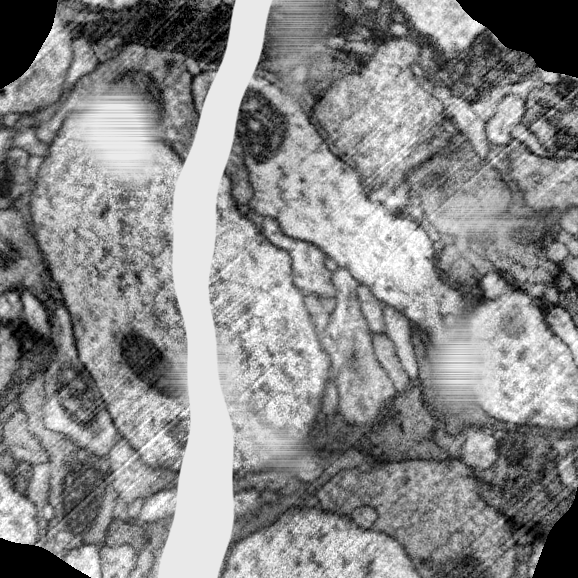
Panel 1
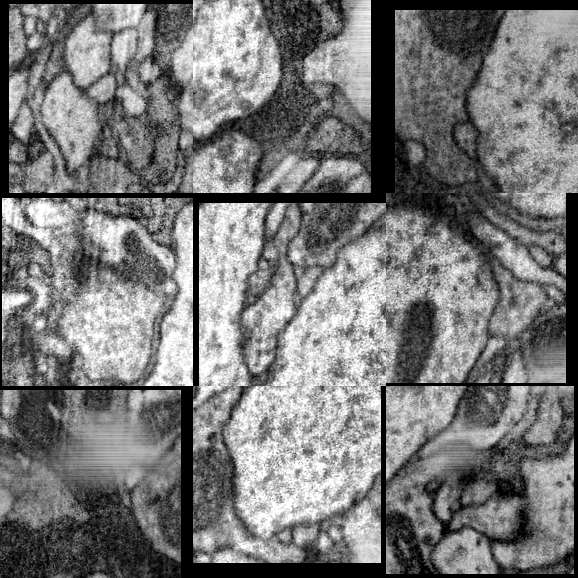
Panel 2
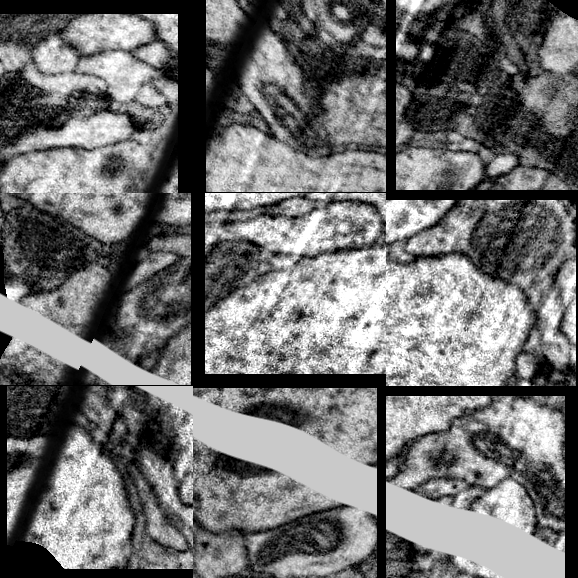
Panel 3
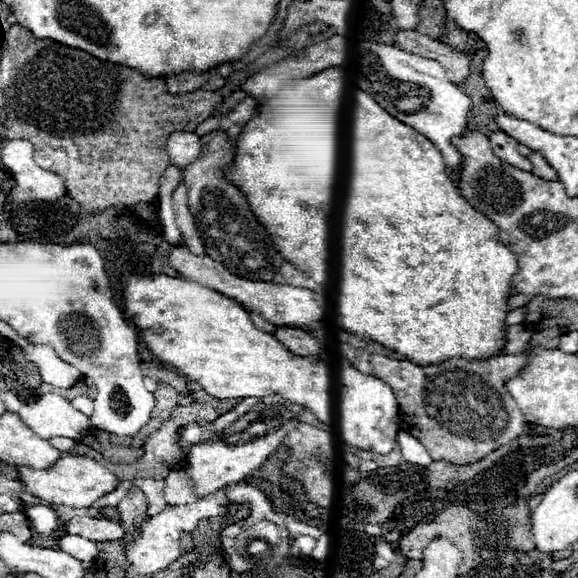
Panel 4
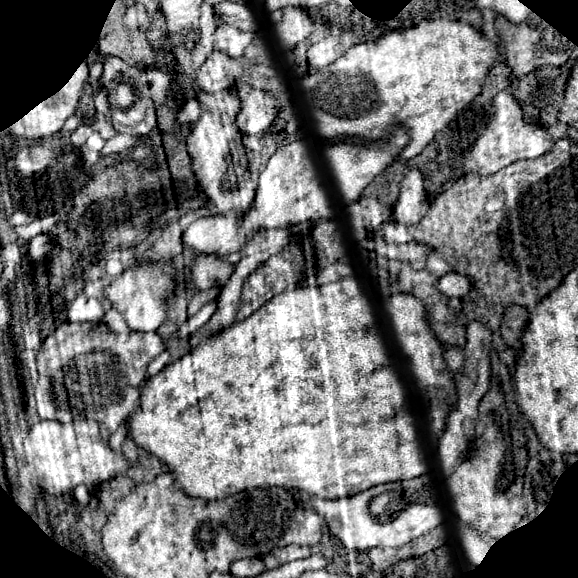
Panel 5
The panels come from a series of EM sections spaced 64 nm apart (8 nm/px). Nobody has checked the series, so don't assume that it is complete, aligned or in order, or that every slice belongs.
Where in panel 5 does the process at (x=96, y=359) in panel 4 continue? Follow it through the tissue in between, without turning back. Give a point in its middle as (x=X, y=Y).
(x=421, y=77)

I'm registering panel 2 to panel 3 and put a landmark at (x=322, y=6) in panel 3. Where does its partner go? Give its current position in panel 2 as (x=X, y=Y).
(x=28, y=279)

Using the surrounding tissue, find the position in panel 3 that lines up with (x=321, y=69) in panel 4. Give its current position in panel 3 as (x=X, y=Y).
(x=184, y=500)

